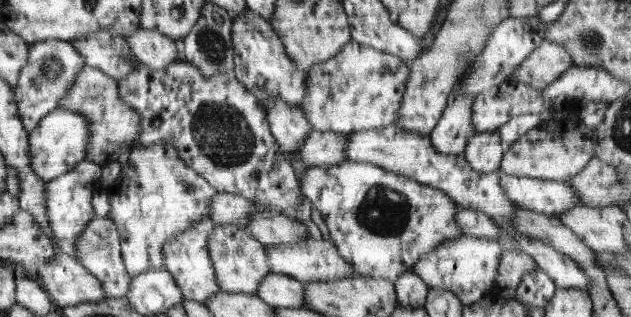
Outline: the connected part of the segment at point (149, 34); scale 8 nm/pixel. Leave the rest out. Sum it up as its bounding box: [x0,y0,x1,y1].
[124,27,178,69]

